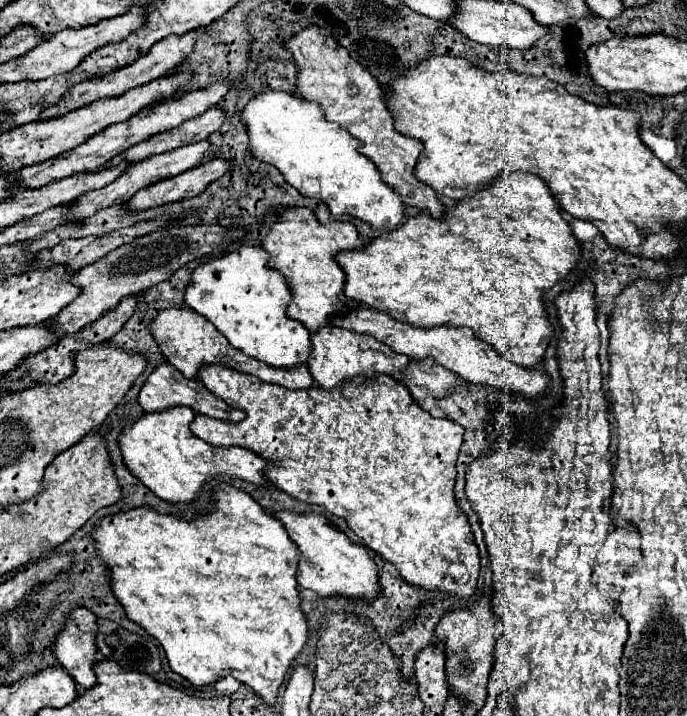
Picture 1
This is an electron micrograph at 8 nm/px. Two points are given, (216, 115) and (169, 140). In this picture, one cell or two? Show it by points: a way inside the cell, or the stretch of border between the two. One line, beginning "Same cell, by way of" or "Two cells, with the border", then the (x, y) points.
Same cell, by way of (192, 128)

